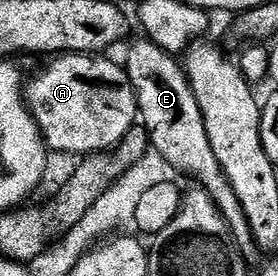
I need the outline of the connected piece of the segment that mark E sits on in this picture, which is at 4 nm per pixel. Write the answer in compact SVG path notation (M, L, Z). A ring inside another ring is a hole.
M144 36L138 38L138 42L129 46L123 69L137 101L140 125L148 132L150 143L166 158L168 164L182 175L190 174L197 181L194 183L209 193L215 208L219 208L227 228L233 233L241 255L253 260L253 257L258 257L259 251L247 224L243 204L239 204L239 198L235 196L235 190L219 164L219 156L215 156L215 148L211 148L211 140L207 140L203 112L199 112L199 100L195 100L195 92L189 77L185 75L184 65L151 39Z

